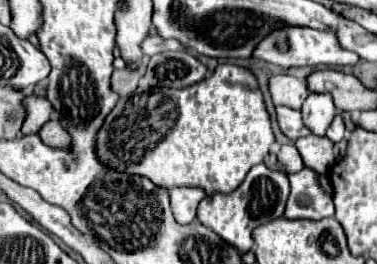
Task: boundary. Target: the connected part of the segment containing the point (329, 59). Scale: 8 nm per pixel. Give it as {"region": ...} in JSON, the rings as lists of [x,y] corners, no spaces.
{"region":[[[282,26],[272,30],[258,42],[252,58],[282,66],[282,68],[300,68],[300,66],[354,66],[360,62],[358,54],[342,50],[338,38],[328,30],[306,30],[306,26]]]}

